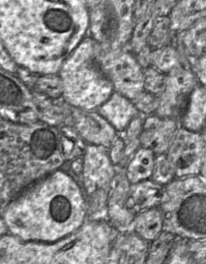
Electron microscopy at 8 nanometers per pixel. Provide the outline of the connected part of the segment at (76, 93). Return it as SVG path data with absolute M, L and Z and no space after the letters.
M85 36L64 60L58 73L62 83L61 100L88 111L96 111L114 91L112 83L94 63L94 41Z

